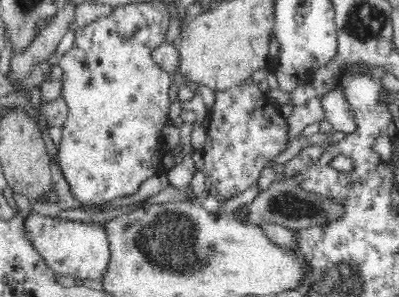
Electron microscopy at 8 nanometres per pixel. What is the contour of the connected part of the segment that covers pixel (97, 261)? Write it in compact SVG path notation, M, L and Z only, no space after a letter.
M29 212L24 216L23 230L30 245L42 261L56 274L74 278L98 280L106 269L109 249L107 237L100 224L57 219Z

